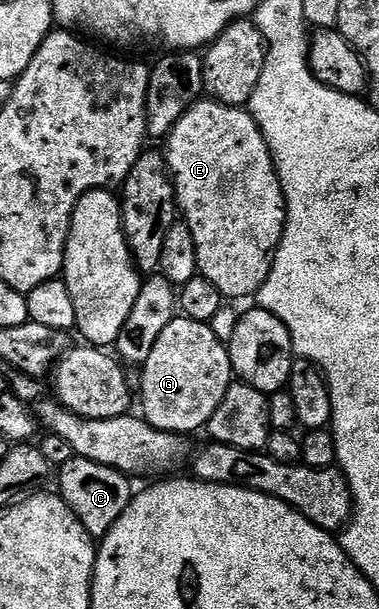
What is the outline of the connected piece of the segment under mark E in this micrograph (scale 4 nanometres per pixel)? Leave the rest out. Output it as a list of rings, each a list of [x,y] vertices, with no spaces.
[[[199,100],[180,116],[164,145],[177,209],[196,240],[201,277],[212,280],[226,300],[257,295],[286,227],[286,197],[256,120],[249,109]]]

